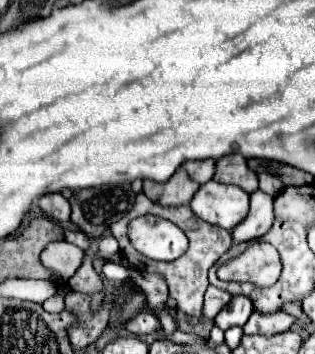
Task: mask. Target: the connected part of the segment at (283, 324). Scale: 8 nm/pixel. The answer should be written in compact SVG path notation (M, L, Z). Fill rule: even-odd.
M253 312L251 318L247 320L247 324L243 326L243 332L245 334L261 334L261 336L269 338L269 336L287 332L293 322L295 322L295 318L285 312L277 312L277 314L269 314L269 316Z

